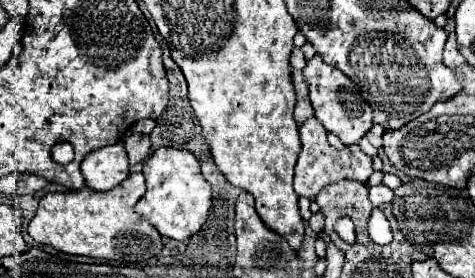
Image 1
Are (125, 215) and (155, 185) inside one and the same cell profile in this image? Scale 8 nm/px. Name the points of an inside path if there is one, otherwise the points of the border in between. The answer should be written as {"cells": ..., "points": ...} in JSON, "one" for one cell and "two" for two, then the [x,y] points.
{"cells":"two","points":[[142,173],[145,177],[146,193],[136,203],[135,210],[140,217],[147,219],[161,233],[163,238]]}

